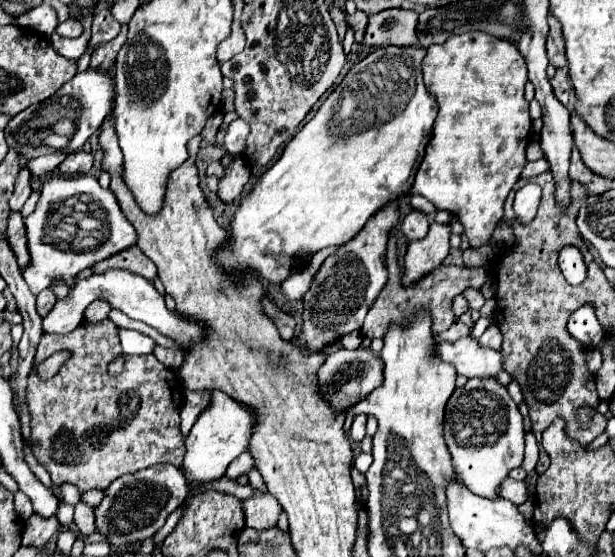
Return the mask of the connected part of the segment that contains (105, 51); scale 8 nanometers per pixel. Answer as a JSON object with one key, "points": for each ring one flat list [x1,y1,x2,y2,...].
{"points":[[124,24,122,30,120,30,120,34,118,34,114,40,100,44,100,46,94,50,94,54,92,54,90,68,96,68,96,66,98,66,98,68,102,68,102,70,110,70,110,68,114,66,114,60,116,60,118,50,122,48,122,44,124,44,124,40,126,40,126,32,128,32,128,26]]}

